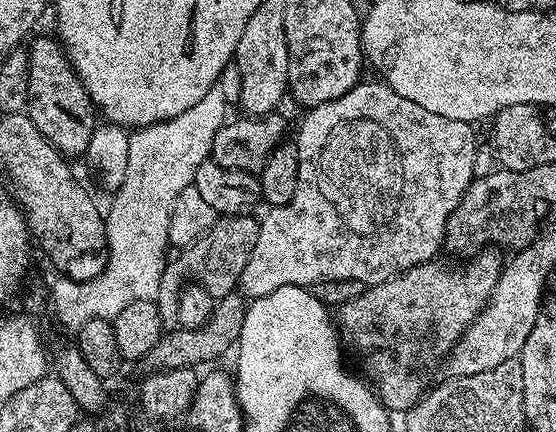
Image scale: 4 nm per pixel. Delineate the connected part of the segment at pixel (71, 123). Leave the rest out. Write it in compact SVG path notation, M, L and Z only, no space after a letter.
M54 36L37 38L27 50L29 71L26 115L61 155L84 156L89 150L97 117L92 101L69 61L68 52Z

